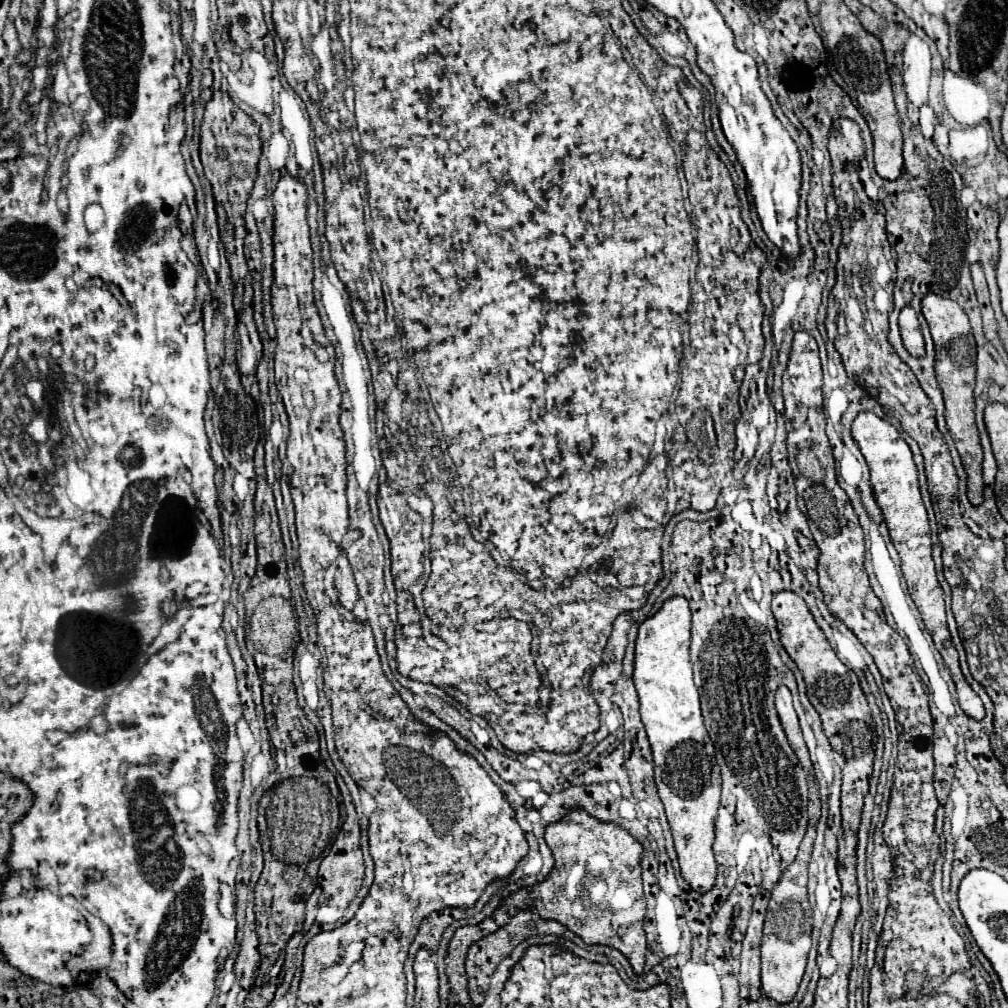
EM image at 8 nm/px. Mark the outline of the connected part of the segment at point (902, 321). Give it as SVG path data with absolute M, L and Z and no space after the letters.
M905 306L899 314L899 330L901 330L901 338L903 344L907 348L907 352L911 356L923 356L925 354L925 346L923 346L923 336L921 336L921 328L917 322L917 314L911 306Z

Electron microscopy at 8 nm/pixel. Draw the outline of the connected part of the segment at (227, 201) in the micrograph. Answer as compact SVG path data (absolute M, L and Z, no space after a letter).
M221 90L213 92L213 98L205 106L205 116L201 120L201 144L199 144L199 150L201 150L201 164L203 164L203 170L205 170L205 176L213 186L215 206L221 206L223 214L227 214L225 208L229 210L229 208L237 208L237 206L247 206L249 194L253 190L253 182L257 178L257 164L259 164L259 156L263 154L263 146L261 146L261 136L259 136L259 124L251 116L247 116L229 98L227 92L221 92Z

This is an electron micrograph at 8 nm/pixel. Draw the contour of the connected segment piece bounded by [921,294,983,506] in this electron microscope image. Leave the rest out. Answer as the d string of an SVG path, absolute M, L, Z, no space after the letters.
M927 294L921 302L921 312L929 324L933 342L935 342L935 376L939 388L945 398L945 420L949 434L955 442L955 448L963 460L963 468L967 472L967 498L971 506L979 506L983 502L983 478L981 478L981 444L975 426L975 402L973 402L973 388L975 388L975 340L971 334L969 318L965 310L951 298Z

